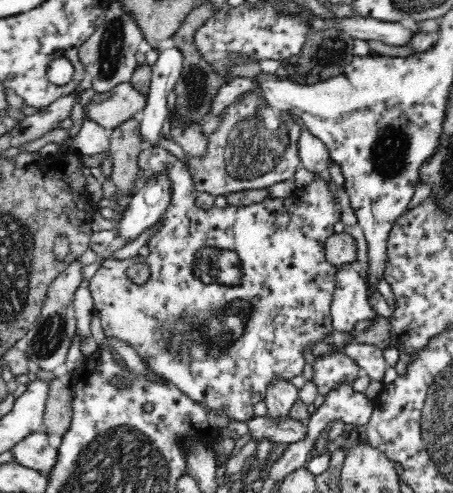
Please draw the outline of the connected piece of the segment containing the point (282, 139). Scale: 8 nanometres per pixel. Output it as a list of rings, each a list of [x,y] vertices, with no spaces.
[[[248,91],[240,94],[216,117],[220,118],[217,129],[208,136],[208,145],[202,157],[188,157],[188,173],[194,182],[196,192],[206,192],[211,196],[225,196],[240,191],[266,189],[272,185],[293,180],[301,166],[299,145],[301,123],[289,111],[277,111],[262,99],[260,94]]]

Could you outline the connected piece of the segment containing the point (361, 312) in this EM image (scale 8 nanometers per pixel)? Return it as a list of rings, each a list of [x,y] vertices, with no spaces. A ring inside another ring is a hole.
[[[352,263],[338,267],[335,288],[332,292],[331,319],[333,328],[342,332],[352,332],[357,323],[377,315],[368,301],[368,290],[360,272],[354,270]]]

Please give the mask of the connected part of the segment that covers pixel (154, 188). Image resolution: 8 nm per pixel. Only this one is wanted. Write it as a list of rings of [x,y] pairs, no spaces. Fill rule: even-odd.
[[[167,176],[150,180],[130,200],[123,216],[114,224],[114,231],[124,244],[135,241],[140,234],[155,226],[171,202]]]

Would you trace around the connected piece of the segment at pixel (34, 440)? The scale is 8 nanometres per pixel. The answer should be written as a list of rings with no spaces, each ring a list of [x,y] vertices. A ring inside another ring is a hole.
[[[36,431],[14,444],[8,450],[12,461],[43,473],[50,470],[56,460],[56,448],[50,446],[46,435],[45,431]]]

